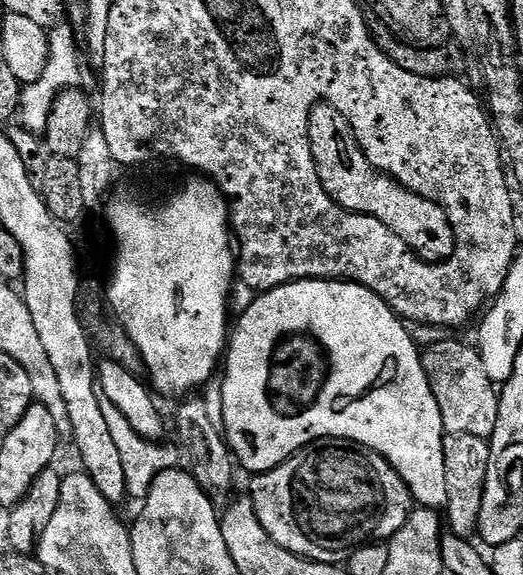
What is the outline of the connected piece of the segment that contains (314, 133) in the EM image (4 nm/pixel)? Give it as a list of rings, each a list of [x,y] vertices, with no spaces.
[[[323,102],[310,111],[308,138],[320,182],[338,205],[384,222],[396,238],[404,238],[409,248],[429,264],[441,264],[453,254],[454,231],[446,211],[423,193],[411,192],[394,177],[374,168],[372,162],[368,162],[366,149],[359,146],[348,118],[344,118],[336,106]]]

